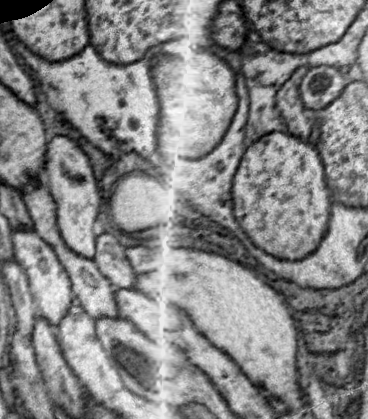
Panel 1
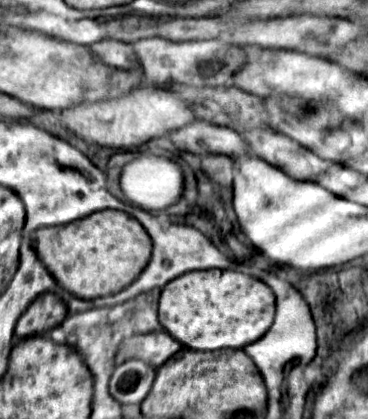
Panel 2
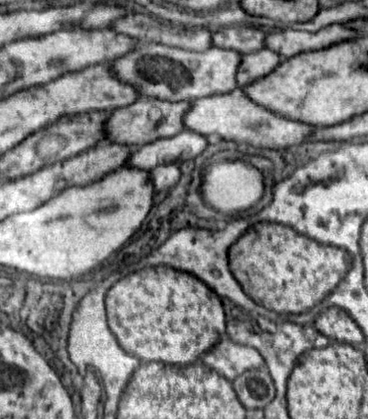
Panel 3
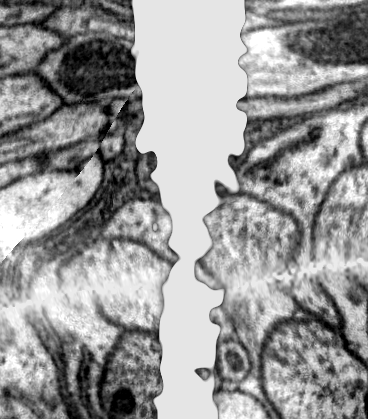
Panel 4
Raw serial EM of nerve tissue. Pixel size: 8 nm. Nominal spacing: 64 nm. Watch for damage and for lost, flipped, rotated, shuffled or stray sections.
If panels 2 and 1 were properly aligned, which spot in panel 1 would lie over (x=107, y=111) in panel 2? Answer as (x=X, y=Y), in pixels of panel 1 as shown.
(x=62, y=187)

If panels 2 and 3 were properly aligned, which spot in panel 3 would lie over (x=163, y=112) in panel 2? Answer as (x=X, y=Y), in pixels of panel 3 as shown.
(x=220, y=116)

